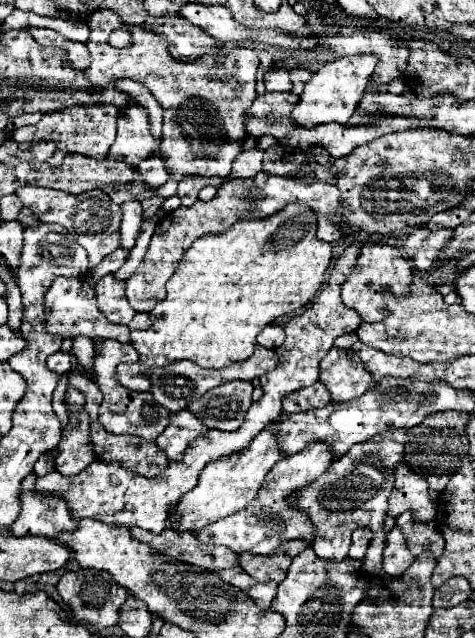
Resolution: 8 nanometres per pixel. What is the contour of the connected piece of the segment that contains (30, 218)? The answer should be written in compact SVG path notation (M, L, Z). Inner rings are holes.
M22 208L22 210L20 210L20 214L18 214L18 222L20 222L24 228L42 224L42 220L40 220L40 218L30 210L30 208Z

